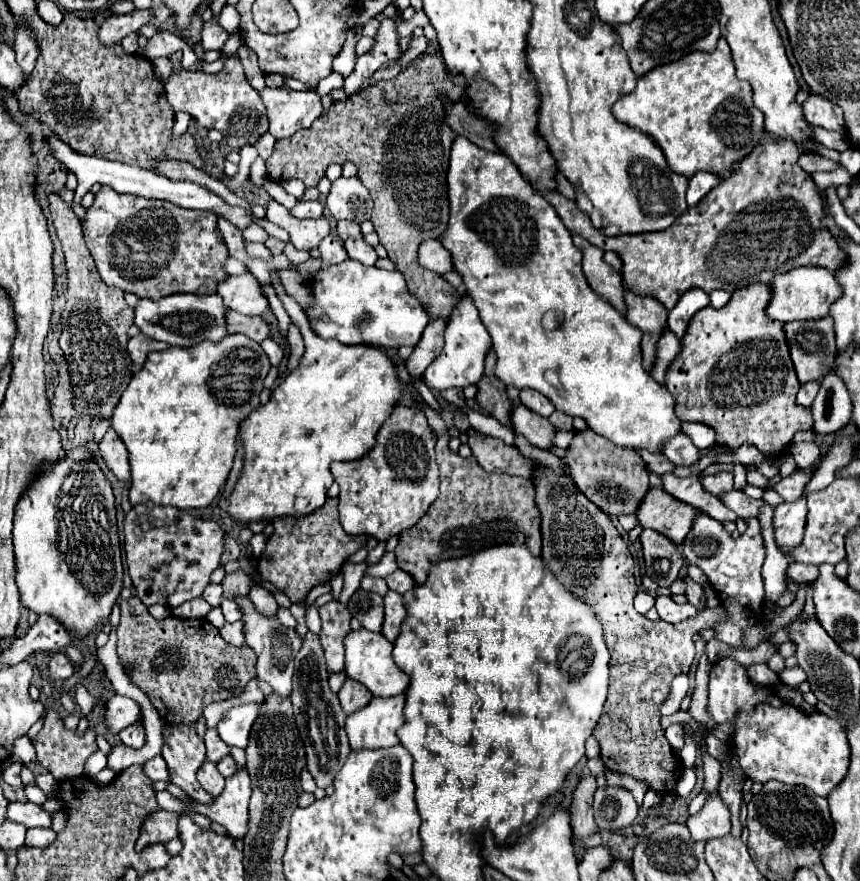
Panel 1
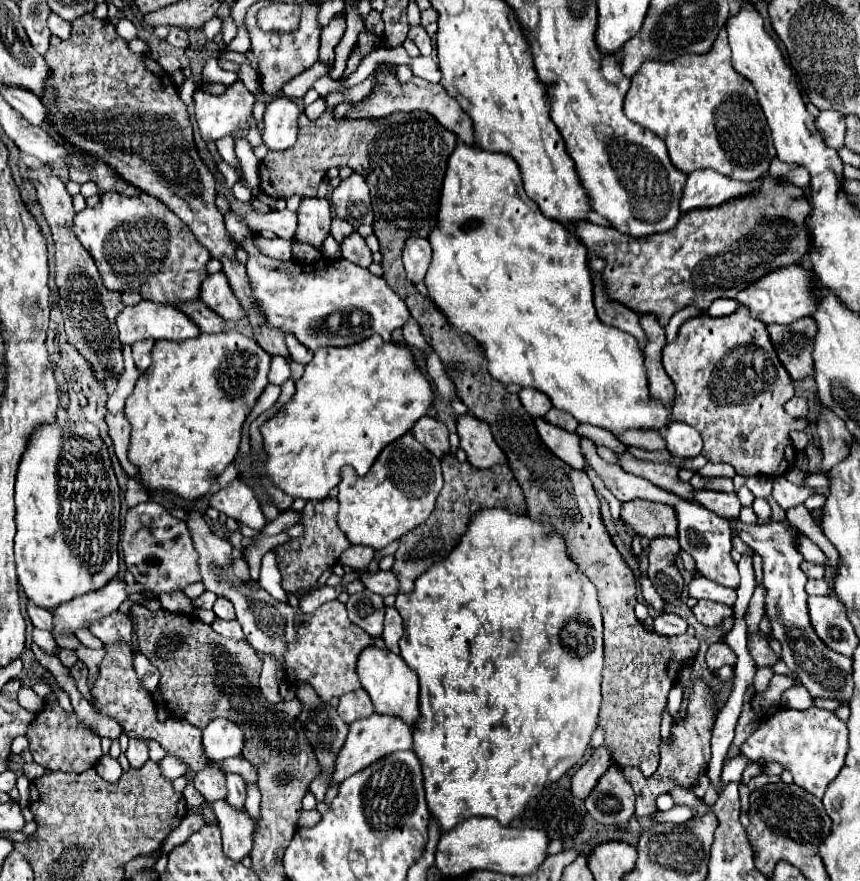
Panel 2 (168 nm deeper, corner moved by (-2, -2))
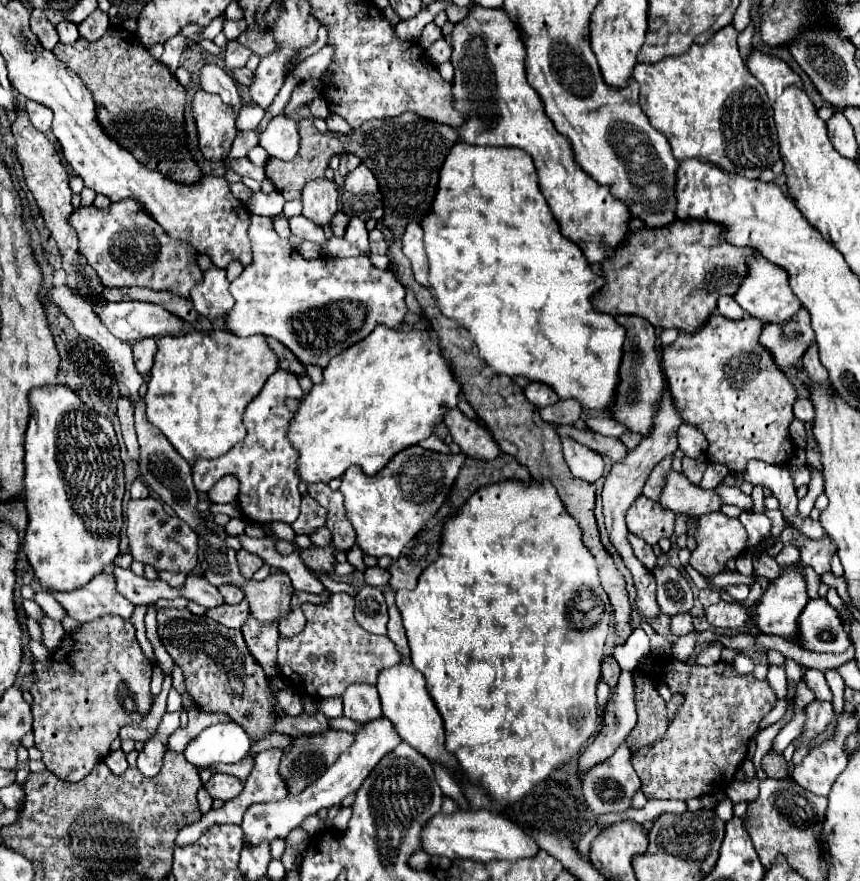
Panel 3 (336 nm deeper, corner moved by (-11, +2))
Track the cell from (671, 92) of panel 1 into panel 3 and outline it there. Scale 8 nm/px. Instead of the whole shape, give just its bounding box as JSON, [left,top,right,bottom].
[633,25,779,179]

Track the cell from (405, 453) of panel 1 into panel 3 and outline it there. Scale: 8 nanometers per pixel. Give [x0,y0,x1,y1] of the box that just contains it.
[341,445,465,559]

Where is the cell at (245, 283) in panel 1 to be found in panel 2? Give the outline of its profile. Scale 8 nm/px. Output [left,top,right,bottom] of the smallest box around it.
[200,271,246,321]

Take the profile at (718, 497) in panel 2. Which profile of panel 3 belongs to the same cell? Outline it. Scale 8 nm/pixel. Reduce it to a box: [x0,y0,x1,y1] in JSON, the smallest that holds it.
[657,471,721,517]

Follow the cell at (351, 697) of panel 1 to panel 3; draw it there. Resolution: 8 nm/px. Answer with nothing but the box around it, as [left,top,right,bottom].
[343,683,381,723]

